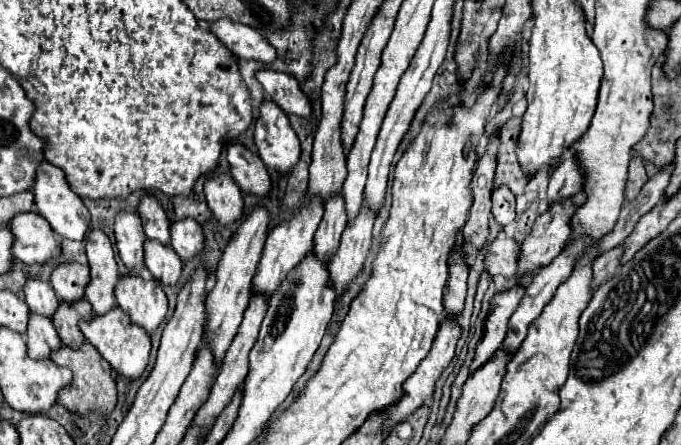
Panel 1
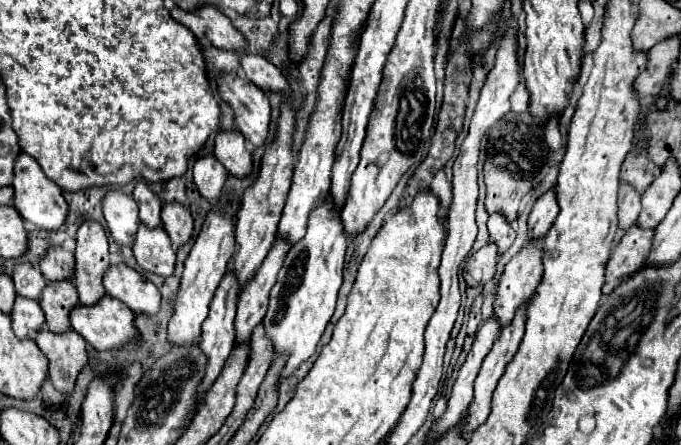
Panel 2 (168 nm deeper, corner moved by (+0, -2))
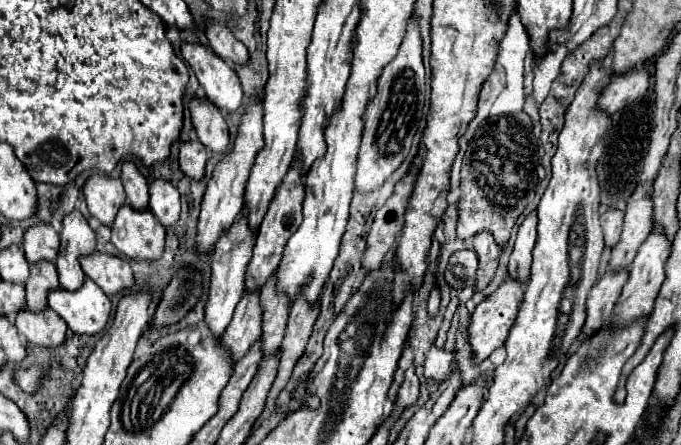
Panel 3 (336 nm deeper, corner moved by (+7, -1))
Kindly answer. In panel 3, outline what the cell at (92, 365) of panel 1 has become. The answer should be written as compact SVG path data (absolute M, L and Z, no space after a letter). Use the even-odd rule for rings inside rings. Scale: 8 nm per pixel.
M22 310L16 316L16 328L22 338L26 338L34 346L62 346L66 342L68 326L62 322L54 310L44 310L40 314Z

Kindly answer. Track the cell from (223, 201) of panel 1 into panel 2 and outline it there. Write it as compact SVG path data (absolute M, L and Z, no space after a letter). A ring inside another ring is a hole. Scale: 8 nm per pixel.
M213 155L199 157L193 163L193 181L195 181L199 193L205 199L209 199L211 203L219 201L219 195L221 195L225 179L227 179L225 167Z

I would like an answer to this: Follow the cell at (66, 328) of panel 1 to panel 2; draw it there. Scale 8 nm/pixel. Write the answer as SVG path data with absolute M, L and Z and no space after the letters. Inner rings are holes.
M53 281L47 283L39 305L45 313L45 325L53 333L63 333L71 327L69 311L77 305L77 291L71 281Z

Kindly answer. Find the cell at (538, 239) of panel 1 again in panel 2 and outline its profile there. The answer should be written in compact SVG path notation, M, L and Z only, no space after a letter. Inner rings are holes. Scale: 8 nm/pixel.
M537 239L537 243L525 243L525 247L505 265L493 301L493 315L501 327L511 323L515 311L533 297L541 281L541 243L543 239Z

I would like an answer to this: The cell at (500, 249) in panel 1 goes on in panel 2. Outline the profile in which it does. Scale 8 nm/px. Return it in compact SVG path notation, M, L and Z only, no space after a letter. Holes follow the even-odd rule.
M493 243L471 253L463 263L463 279L467 287L485 285L487 281L491 281L495 275L495 263L497 263L497 247L493 247Z

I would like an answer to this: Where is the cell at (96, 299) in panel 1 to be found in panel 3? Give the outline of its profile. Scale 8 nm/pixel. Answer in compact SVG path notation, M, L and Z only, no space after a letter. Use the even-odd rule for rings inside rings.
M78 210L70 212L64 218L62 226L64 230L60 234L60 254L56 260L56 268L60 286L64 290L74 292L86 280L86 274L80 266L80 258L96 252L96 234Z

